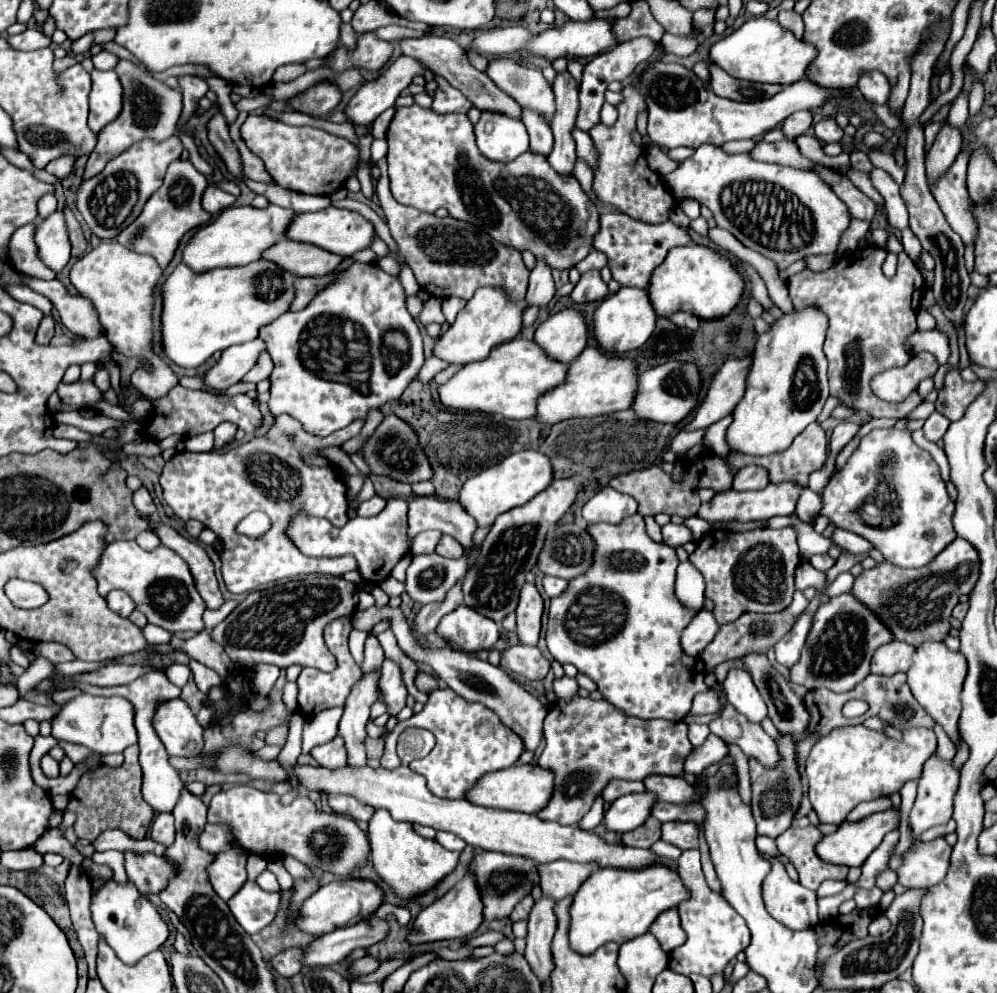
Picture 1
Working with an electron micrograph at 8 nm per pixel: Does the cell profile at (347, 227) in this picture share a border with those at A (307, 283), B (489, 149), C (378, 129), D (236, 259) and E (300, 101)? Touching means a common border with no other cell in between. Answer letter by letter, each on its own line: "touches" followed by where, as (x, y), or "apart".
A: apart
B: apart
C: apart
D: touches (287, 224)
E: apart

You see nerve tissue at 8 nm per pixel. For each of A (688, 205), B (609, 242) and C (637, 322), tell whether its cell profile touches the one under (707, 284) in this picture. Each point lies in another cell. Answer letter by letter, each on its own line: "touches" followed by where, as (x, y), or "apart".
A: apart
B: touches (664, 259)
C: touches (651, 303)

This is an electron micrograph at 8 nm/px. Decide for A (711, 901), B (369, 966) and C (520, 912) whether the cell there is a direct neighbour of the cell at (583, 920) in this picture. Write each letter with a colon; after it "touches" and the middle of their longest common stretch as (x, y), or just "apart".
A: touches (684, 886)
B: apart
C: apart

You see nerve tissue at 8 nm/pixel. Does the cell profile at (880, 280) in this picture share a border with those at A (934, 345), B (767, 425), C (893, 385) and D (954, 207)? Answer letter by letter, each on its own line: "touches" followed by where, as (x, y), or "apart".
A: touches (905, 341)
B: touches (824, 339)
C: touches (882, 372)
D: apart

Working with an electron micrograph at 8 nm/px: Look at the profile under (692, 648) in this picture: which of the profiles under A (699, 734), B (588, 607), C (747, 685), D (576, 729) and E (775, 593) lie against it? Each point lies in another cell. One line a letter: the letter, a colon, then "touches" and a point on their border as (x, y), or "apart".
A: apart
B: touches (682, 635)
C: apart
D: apart
E: touches (715, 618)

